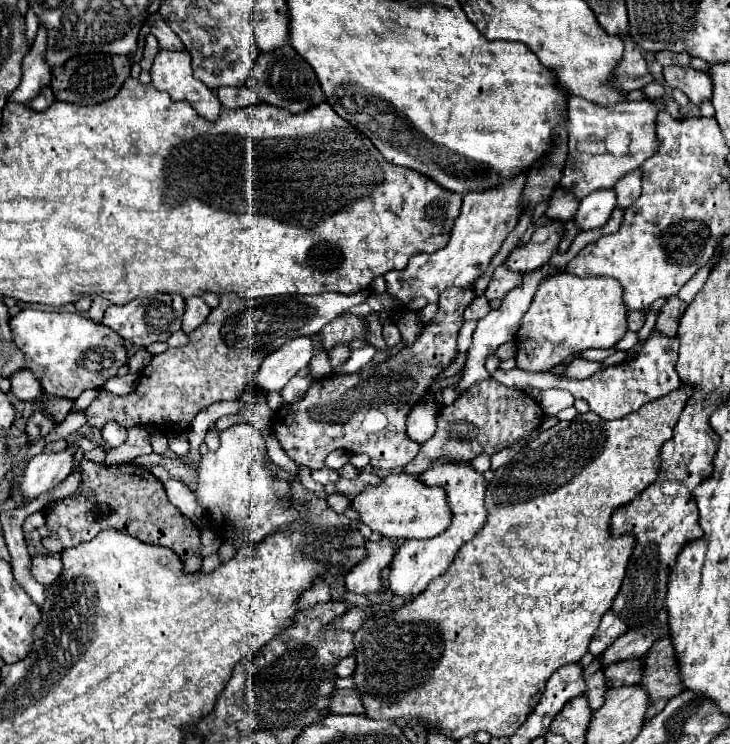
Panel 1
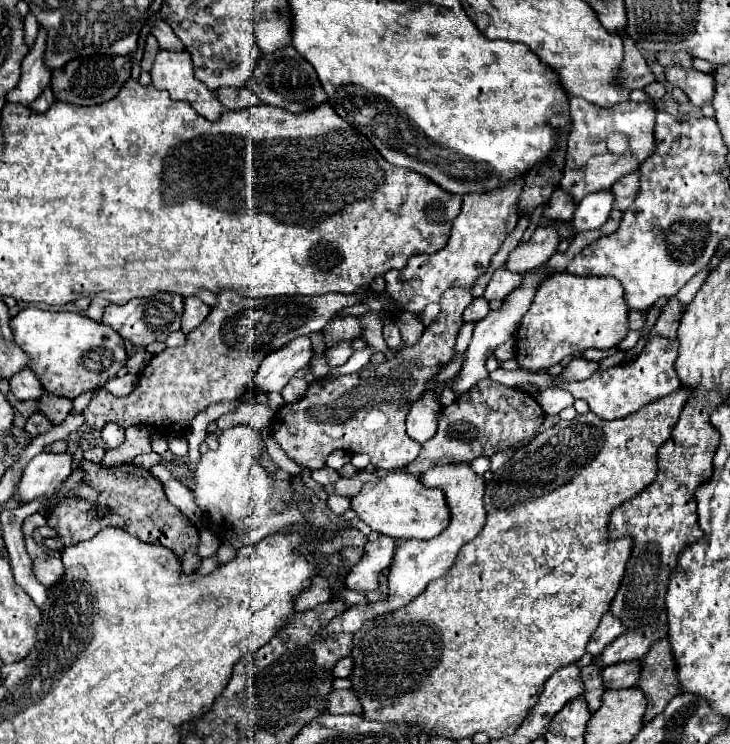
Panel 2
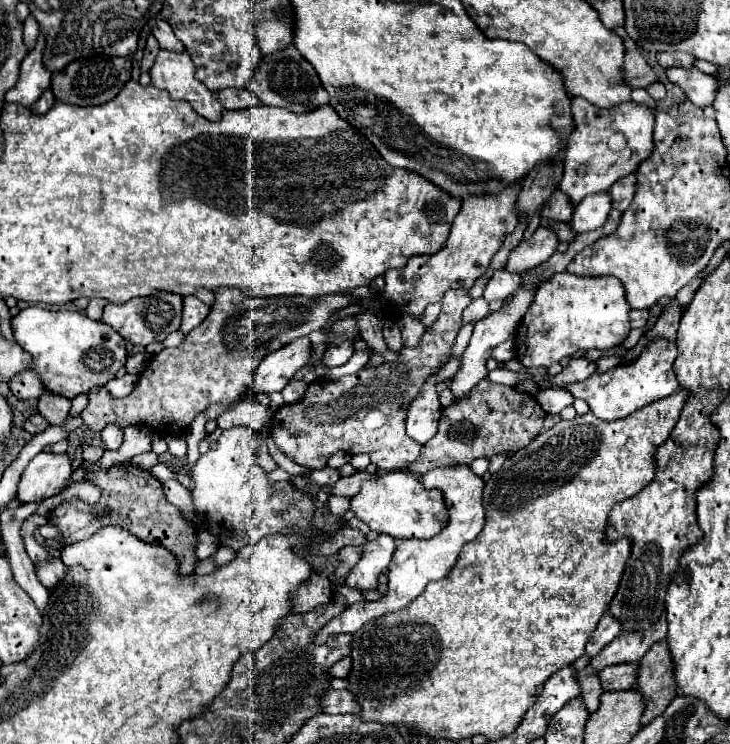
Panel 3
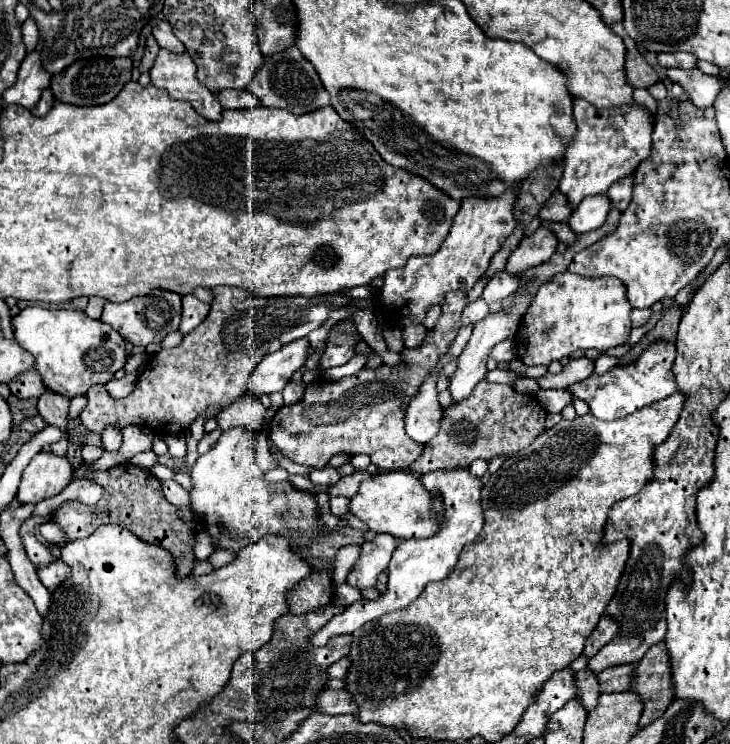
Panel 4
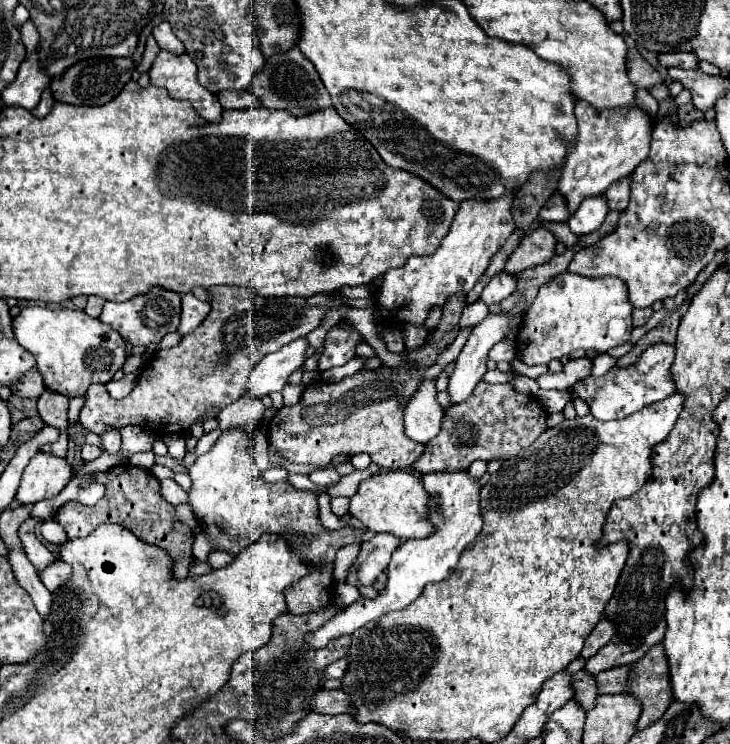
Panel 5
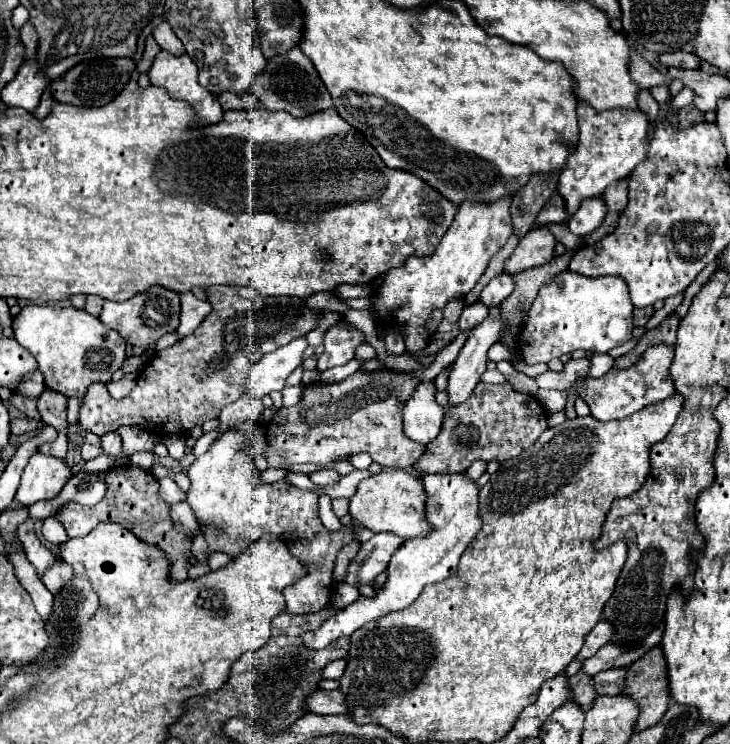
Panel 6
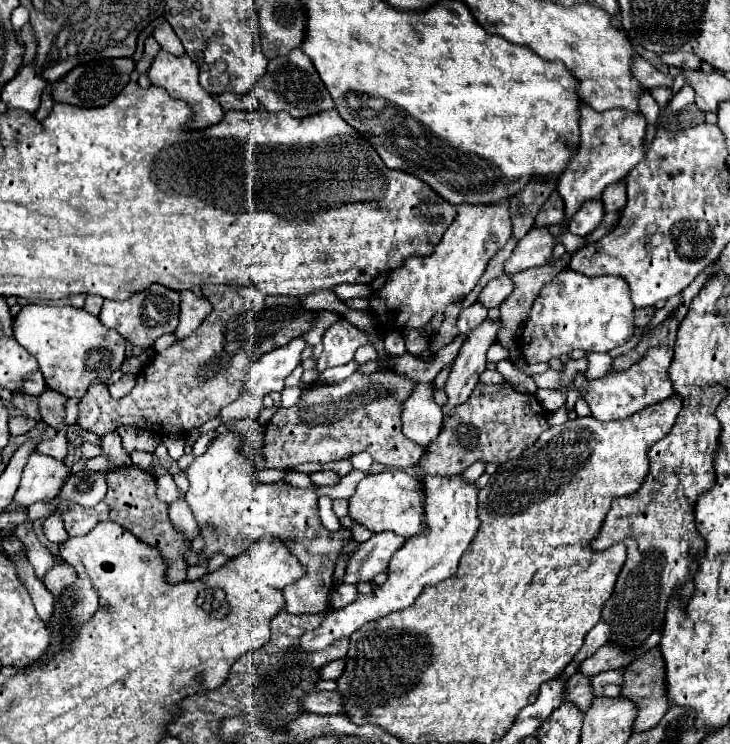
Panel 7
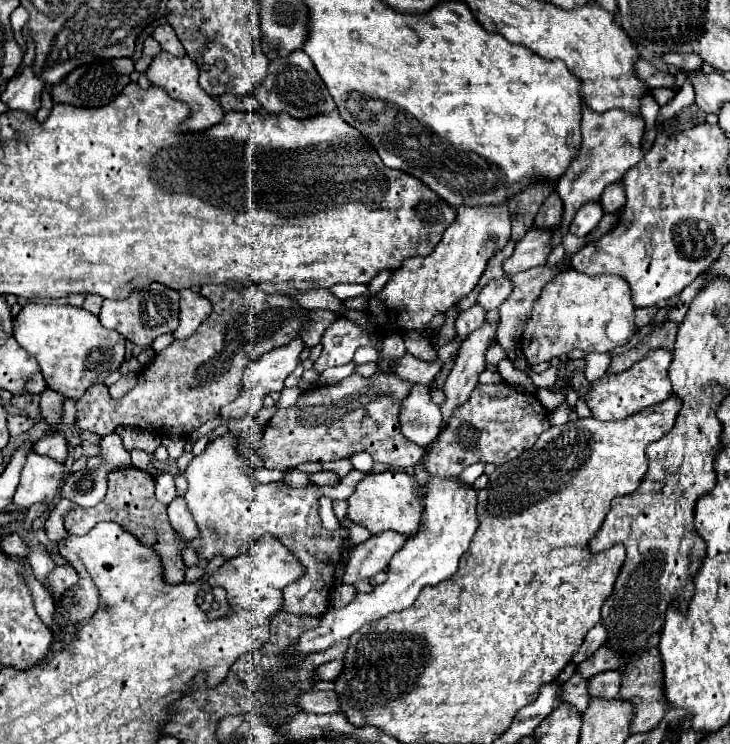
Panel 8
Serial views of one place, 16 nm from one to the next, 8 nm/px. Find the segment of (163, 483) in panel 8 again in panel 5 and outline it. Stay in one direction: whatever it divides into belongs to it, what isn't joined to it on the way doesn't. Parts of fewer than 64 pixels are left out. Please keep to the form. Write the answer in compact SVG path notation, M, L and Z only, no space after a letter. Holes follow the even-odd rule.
M172 478L162 480L160 484L162 484L160 492L162 492L162 496L164 496L166 502L170 502L170 504L188 504L188 492L182 490Z

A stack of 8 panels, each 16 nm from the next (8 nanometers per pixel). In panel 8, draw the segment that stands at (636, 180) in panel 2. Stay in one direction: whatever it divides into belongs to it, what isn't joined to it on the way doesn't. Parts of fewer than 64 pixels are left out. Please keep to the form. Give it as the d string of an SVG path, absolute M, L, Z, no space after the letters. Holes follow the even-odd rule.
M614 182L614 184L610 184L610 186L604 190L600 202L602 202L604 212L616 212L616 210L624 208L624 204L626 204L624 184L622 184L622 182Z

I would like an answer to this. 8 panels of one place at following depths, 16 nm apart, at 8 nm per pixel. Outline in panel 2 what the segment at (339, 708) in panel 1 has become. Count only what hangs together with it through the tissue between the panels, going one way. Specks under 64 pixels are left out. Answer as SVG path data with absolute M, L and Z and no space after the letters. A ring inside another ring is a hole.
M334 690L328 696L328 714L362 714L360 700L352 690Z

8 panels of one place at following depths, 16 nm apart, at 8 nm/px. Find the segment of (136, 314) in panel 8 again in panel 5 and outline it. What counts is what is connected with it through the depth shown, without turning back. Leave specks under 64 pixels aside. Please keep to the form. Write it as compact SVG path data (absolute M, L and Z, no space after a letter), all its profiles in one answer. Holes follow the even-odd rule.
M152 288L148 294L134 296L122 304L106 302L100 316L104 324L110 324L124 340L128 340L134 346L148 346L152 342L160 342L168 332L176 332L180 324L178 318L180 318L180 294L164 288Z

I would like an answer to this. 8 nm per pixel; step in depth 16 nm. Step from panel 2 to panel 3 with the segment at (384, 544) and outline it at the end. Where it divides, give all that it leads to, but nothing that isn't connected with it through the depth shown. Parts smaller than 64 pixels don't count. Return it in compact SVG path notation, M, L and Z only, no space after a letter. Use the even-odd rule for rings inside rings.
M380 534L372 542L366 542L360 562L346 576L346 584L358 592L376 590L378 576L382 570L388 568L394 548L396 548L396 540L392 536L384 536L384 534Z

